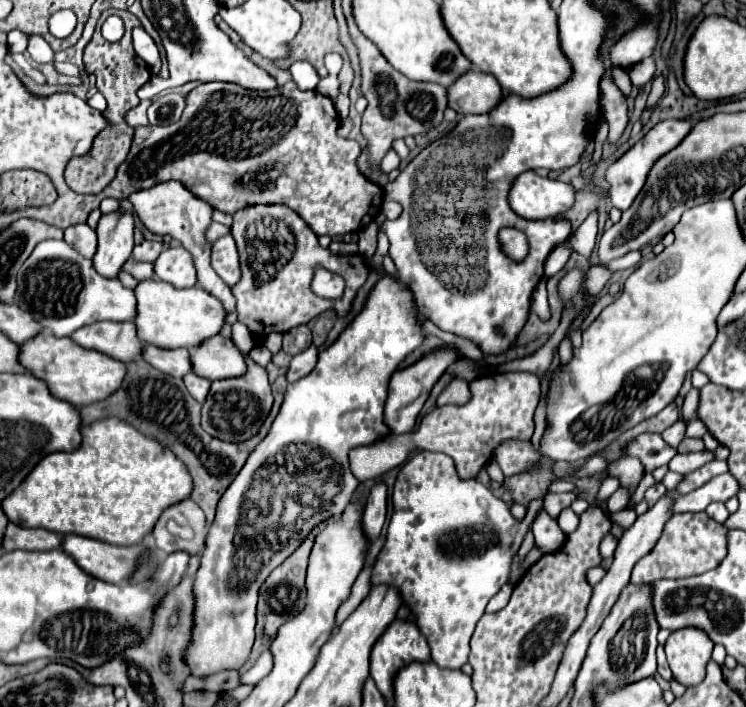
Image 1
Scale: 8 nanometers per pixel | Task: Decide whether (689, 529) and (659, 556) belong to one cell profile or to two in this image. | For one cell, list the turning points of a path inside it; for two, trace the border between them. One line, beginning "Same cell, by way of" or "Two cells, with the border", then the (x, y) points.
Same cell, by way of (685, 545)

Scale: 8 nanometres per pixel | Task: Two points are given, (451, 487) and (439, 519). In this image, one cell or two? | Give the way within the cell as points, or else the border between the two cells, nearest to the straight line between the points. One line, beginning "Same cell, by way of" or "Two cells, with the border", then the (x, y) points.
Same cell, by way of (445, 503)

